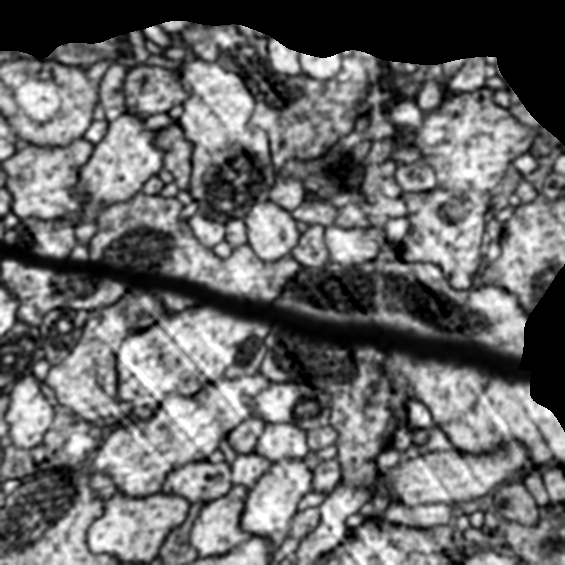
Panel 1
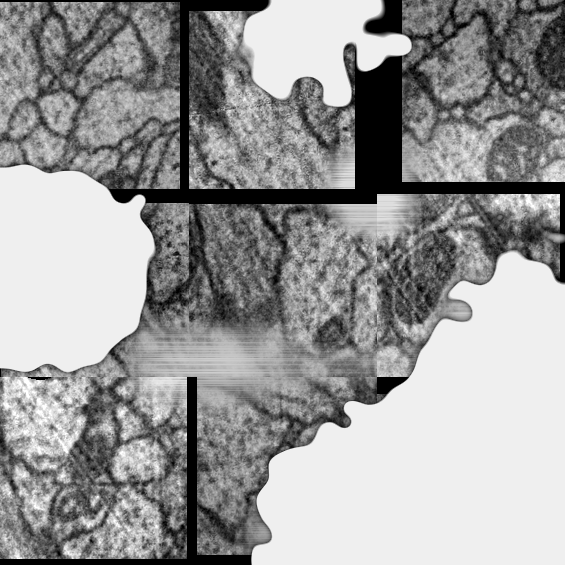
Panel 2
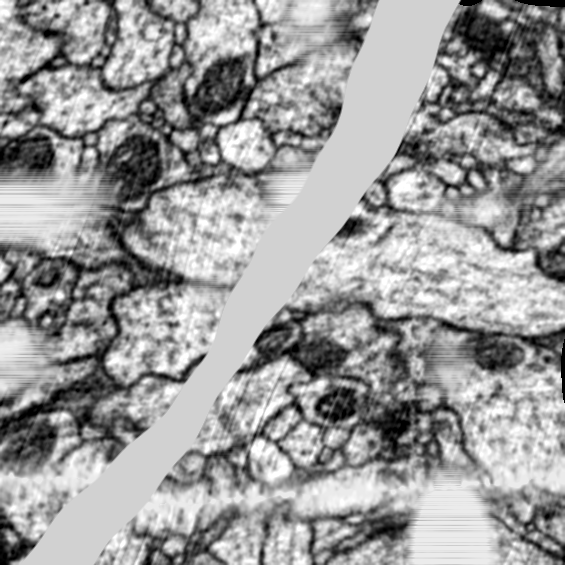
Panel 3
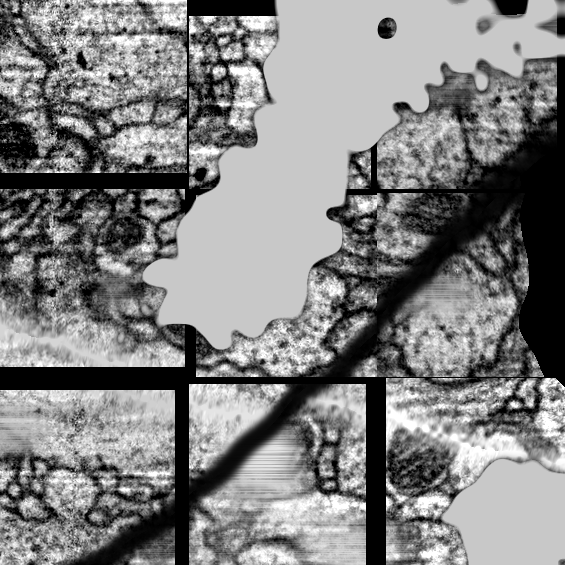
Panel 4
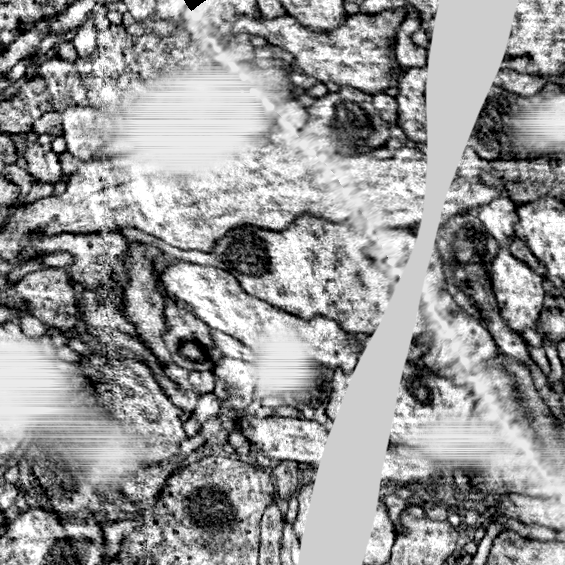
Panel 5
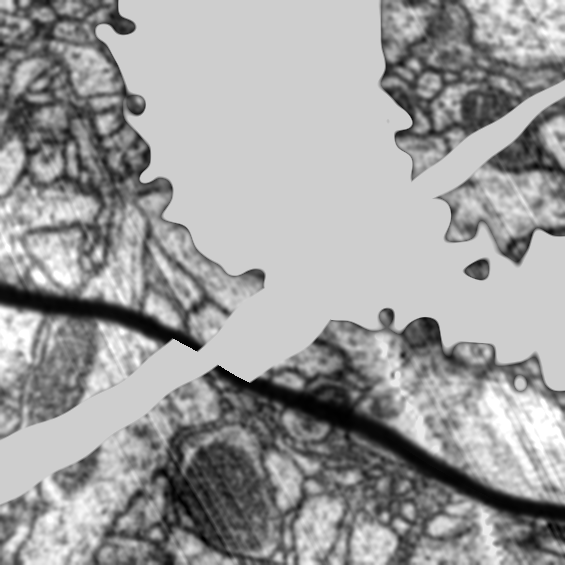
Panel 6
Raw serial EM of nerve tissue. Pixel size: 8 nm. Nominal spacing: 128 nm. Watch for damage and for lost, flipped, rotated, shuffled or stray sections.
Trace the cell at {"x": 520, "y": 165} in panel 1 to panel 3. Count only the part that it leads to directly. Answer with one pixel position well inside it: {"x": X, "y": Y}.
{"x": 330, "y": 85}

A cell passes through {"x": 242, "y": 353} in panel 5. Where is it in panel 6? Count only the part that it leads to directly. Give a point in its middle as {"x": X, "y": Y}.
{"x": 186, "y": 293}

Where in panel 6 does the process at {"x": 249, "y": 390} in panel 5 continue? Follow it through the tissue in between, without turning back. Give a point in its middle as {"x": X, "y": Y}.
{"x": 206, "y": 329}

